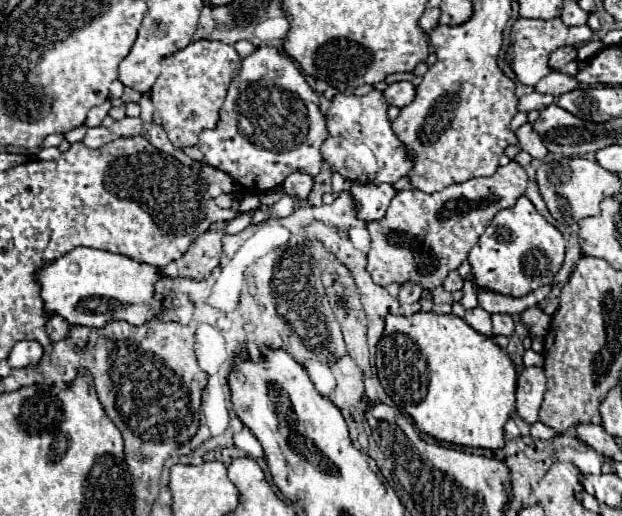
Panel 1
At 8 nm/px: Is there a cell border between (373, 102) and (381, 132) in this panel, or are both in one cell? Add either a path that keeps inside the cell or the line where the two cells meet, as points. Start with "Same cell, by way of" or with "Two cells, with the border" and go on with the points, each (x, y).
Same cell, by way of (380, 115)

